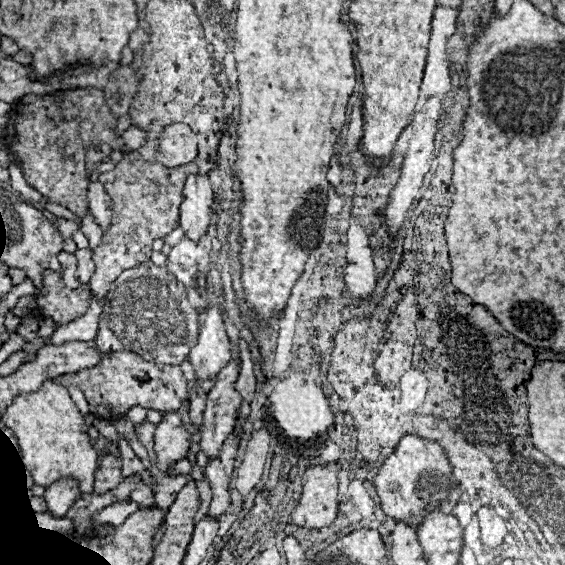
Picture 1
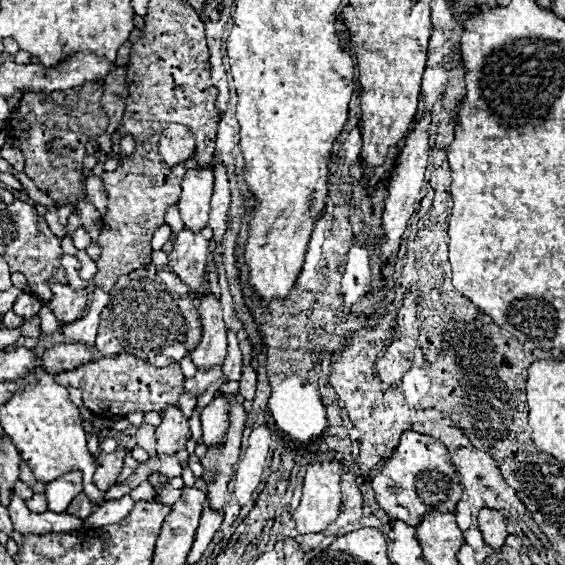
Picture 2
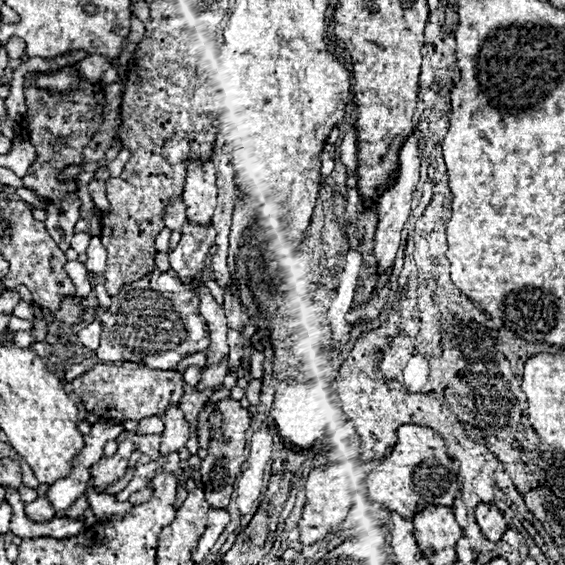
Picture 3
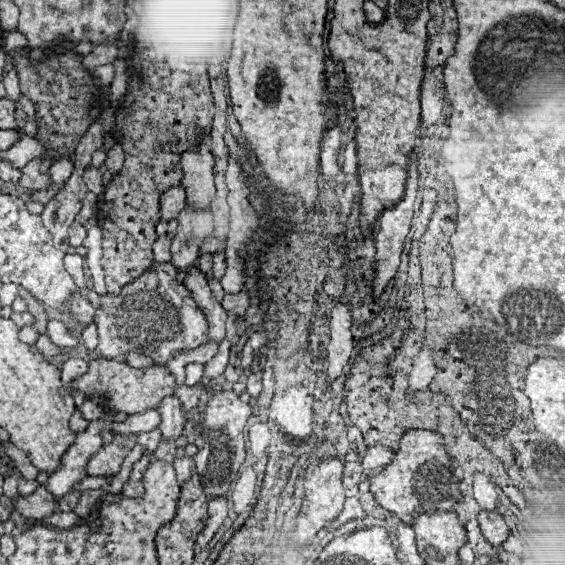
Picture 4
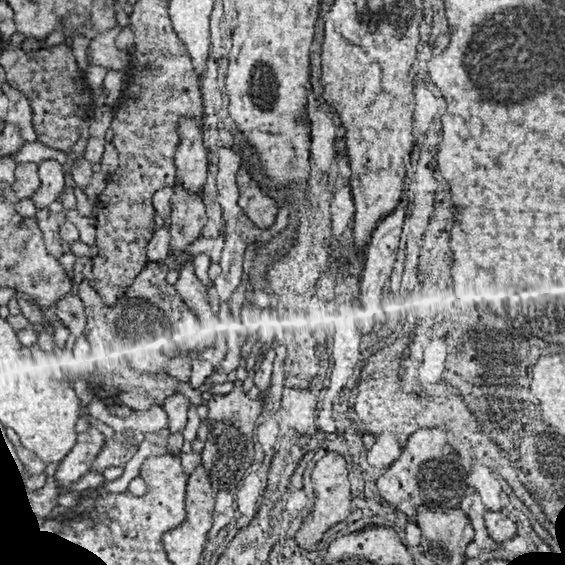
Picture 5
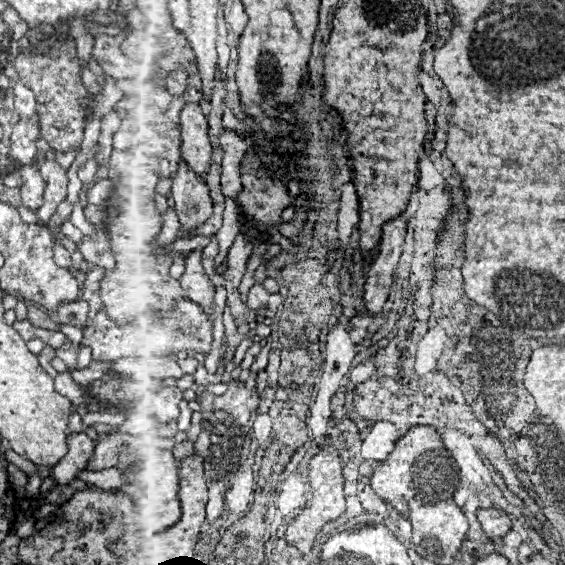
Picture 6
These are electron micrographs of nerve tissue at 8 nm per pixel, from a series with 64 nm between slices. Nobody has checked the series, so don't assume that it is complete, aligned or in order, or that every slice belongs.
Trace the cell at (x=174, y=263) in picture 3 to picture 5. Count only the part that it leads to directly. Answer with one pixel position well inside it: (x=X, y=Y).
(x=189, y=215)

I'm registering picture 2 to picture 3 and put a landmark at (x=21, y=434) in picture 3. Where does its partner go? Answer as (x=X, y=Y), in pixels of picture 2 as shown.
(x=19, y=428)

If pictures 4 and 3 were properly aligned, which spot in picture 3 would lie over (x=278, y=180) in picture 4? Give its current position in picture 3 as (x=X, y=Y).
(x=274, y=175)

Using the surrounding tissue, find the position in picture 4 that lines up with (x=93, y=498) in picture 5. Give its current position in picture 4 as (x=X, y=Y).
(x=87, y=499)

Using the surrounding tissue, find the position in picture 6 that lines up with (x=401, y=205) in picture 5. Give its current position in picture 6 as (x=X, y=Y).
(x=407, y=198)

